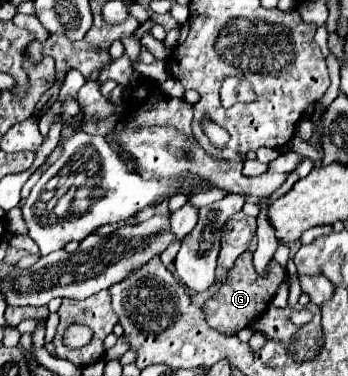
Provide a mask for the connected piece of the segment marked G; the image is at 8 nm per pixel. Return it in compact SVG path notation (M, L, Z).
M251 251L241 253L241 257L235 261L235 267L229 271L227 281L221 285L219 293L203 305L207 325L225 335L235 335L239 329L249 327L269 307L277 287L285 279L285 273L287 273L287 269L283 265L279 265L275 259L271 259L267 273L259 275L253 265L253 253Z

